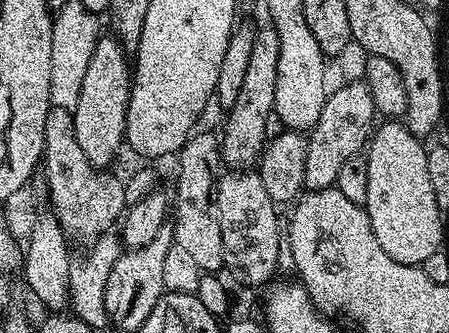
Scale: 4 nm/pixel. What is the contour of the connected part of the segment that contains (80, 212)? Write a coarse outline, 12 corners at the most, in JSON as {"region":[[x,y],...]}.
{"region":[[47,111],[43,176],[66,238],[120,222],[124,180],[83,155],[73,114]]}

